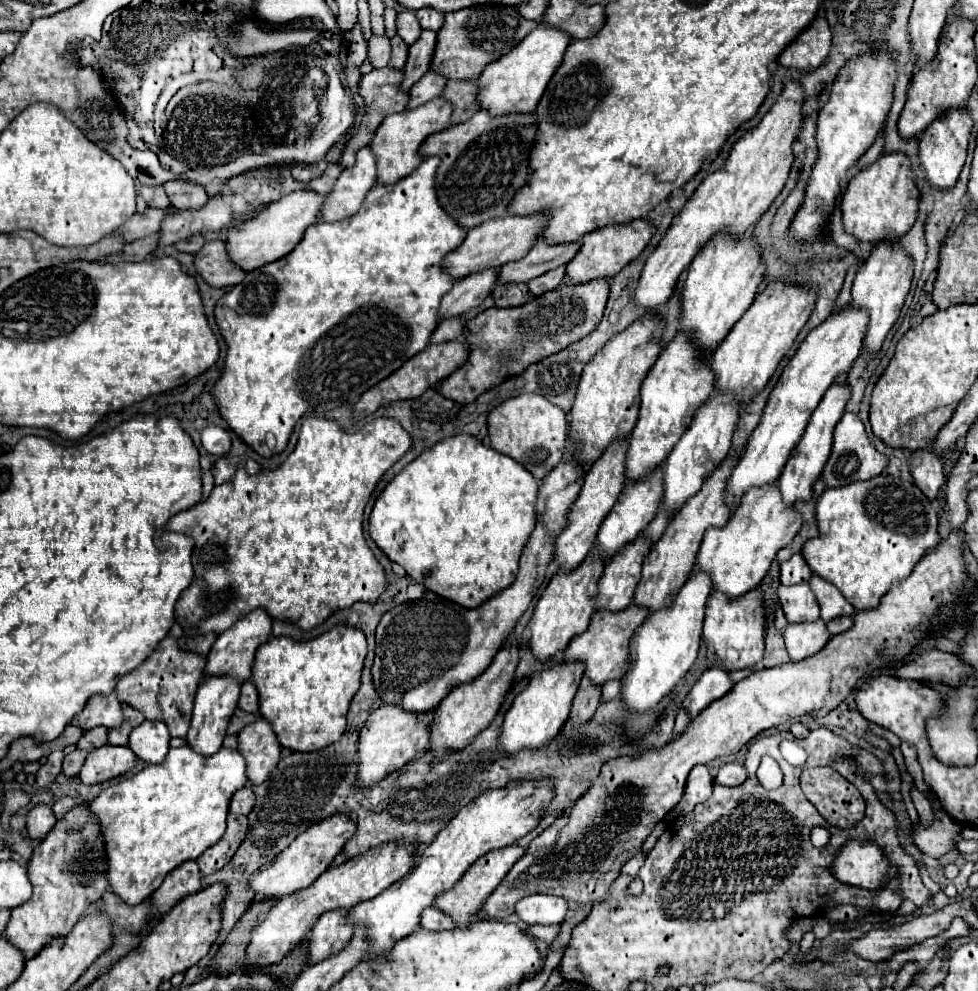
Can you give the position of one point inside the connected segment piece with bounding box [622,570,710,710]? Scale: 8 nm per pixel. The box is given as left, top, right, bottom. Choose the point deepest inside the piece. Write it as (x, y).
(662, 650)

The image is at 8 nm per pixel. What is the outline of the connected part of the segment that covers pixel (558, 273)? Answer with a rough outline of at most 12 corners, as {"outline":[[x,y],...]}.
{"outline":[[564,268],[530,280],[528,288],[534,296],[558,288],[564,280]]}

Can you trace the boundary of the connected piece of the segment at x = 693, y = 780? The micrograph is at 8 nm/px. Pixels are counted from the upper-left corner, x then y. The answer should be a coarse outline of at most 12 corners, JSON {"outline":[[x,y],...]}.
{"outline":[[694,766],[684,796],[670,812],[682,818],[712,794],[708,766]]}

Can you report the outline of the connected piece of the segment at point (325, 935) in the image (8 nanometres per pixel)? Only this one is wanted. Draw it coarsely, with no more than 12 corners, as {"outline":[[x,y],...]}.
{"outline":[[342,908],[326,912],[312,928],[310,964],[338,954],[350,942]]}

